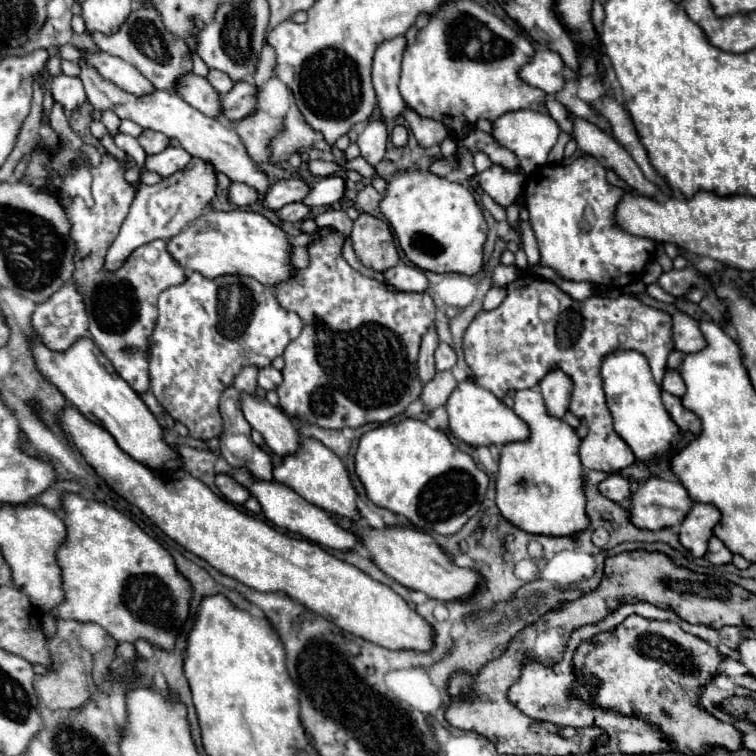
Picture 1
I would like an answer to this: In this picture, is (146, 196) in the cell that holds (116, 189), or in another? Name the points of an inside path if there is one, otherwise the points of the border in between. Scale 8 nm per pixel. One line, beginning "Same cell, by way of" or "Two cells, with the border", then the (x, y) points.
Two cells, with the border (126, 171), (126, 182), (136, 186), (137, 195), (131, 204), (117, 239), (111, 244), (105, 256), (104, 268)

